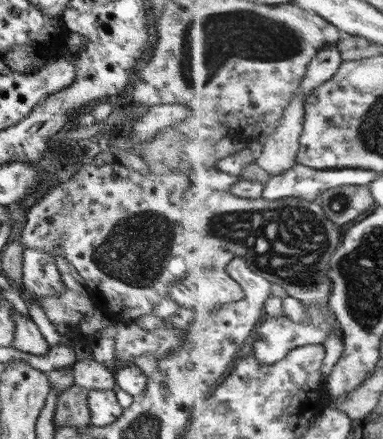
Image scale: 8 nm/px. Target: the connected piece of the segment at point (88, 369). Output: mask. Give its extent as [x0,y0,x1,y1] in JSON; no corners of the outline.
[72,359,115,390]

